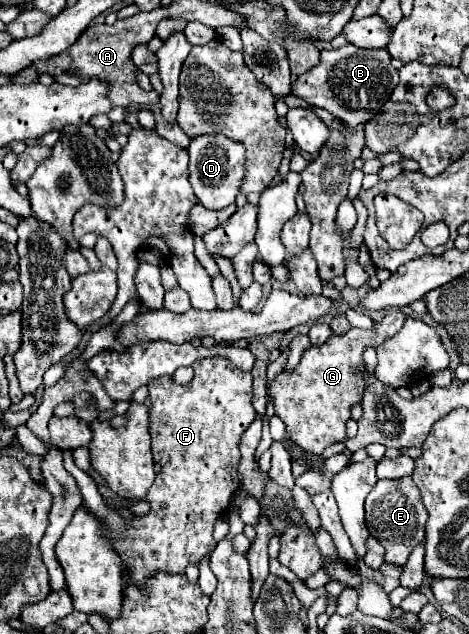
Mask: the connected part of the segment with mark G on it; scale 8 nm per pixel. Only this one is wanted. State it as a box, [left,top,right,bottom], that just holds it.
[269,309,405,455]

